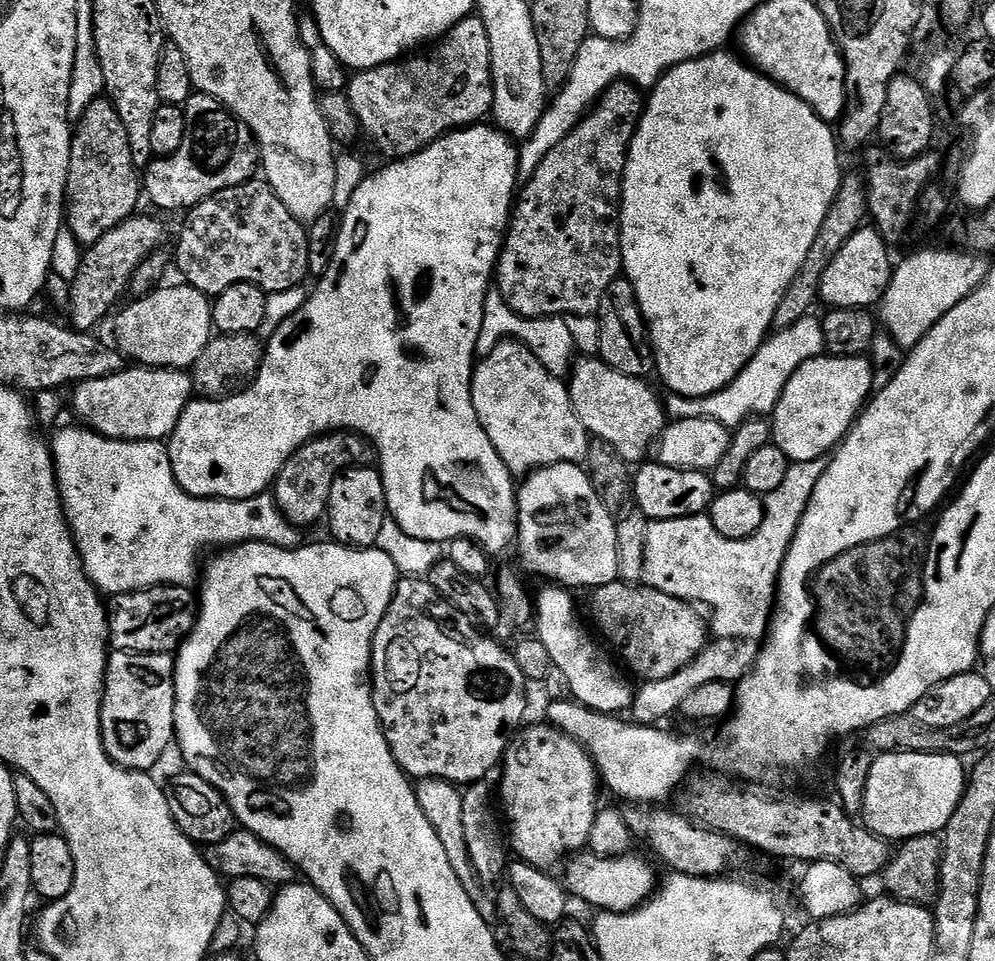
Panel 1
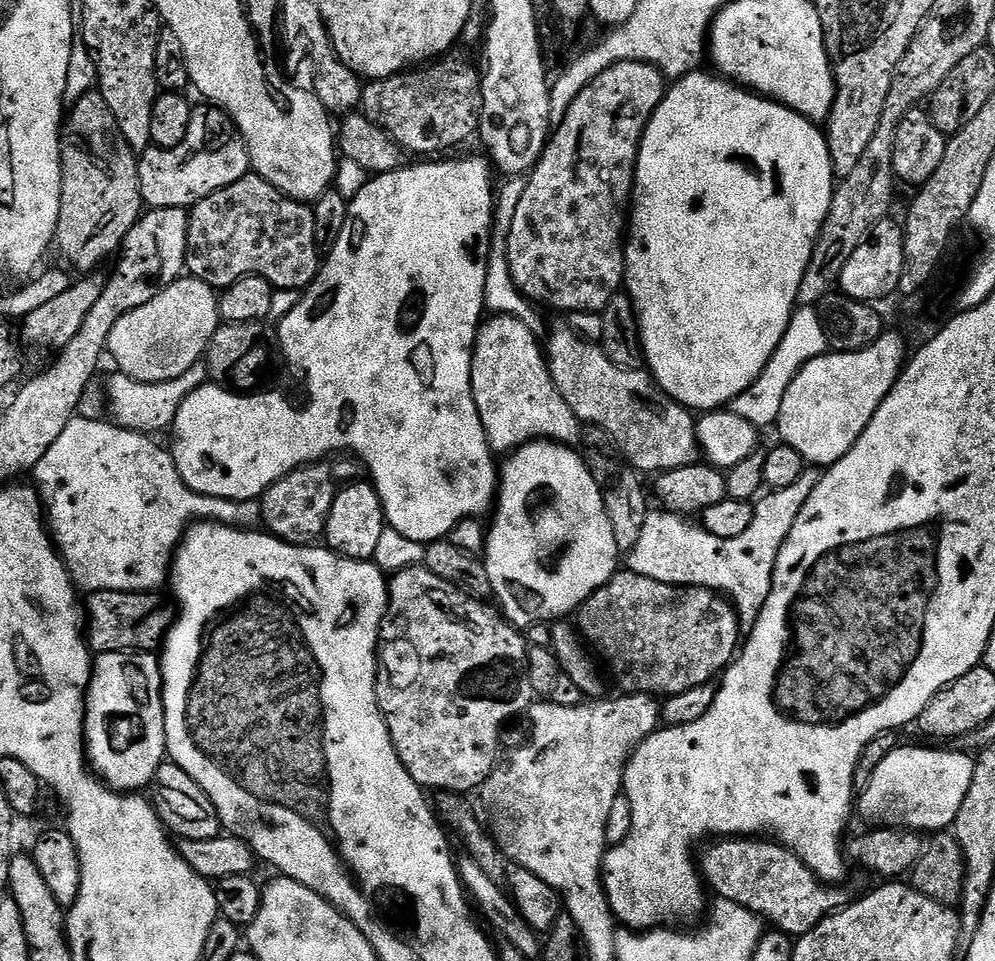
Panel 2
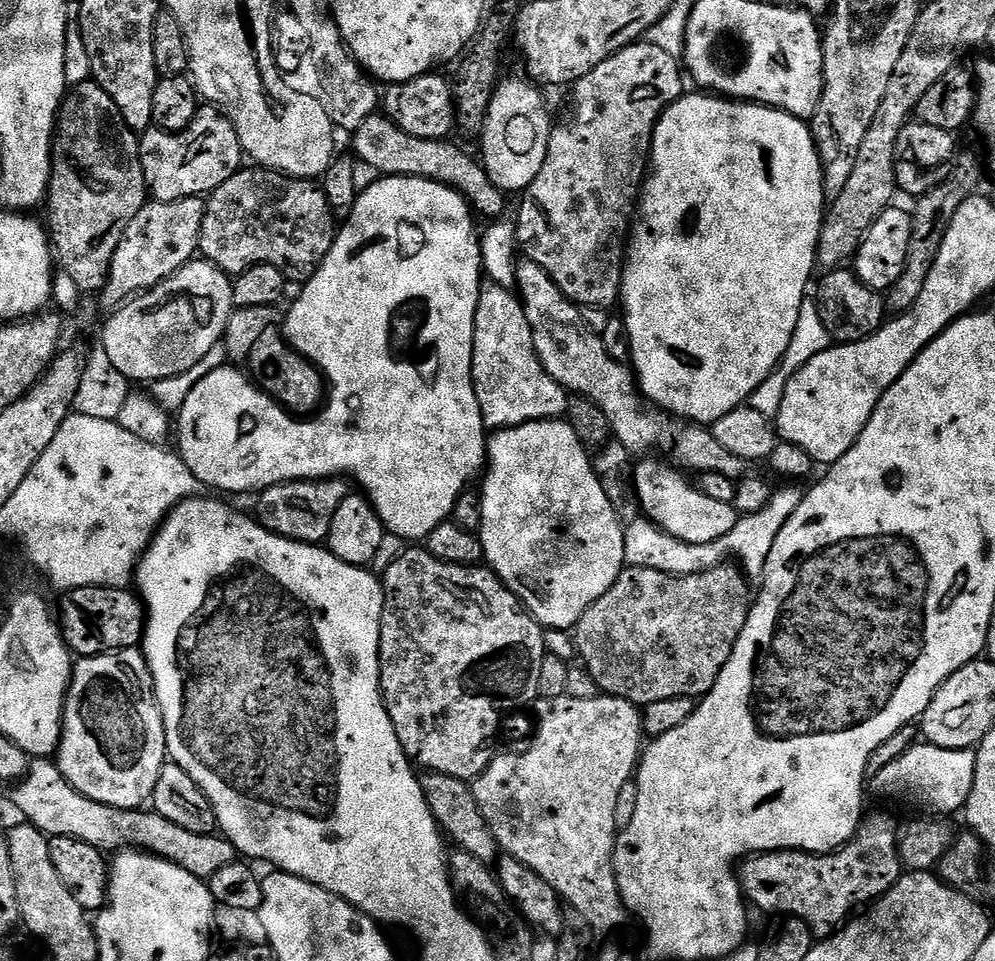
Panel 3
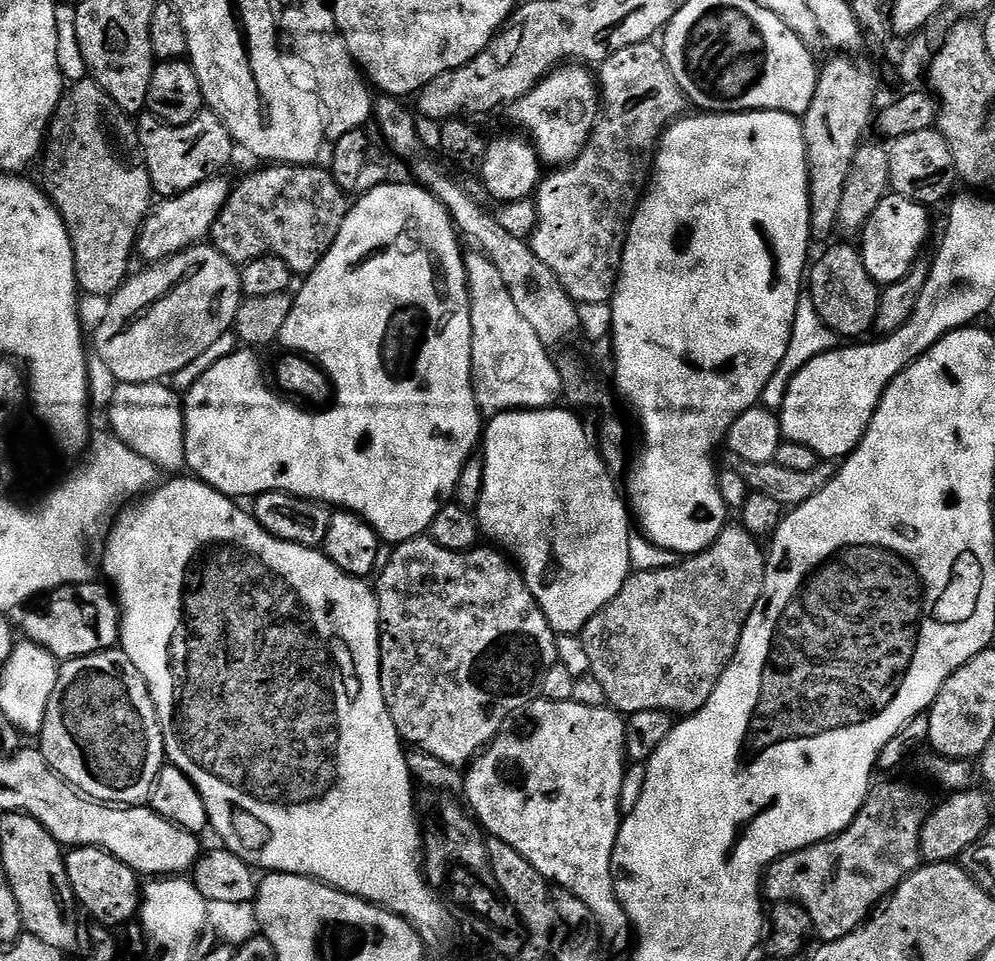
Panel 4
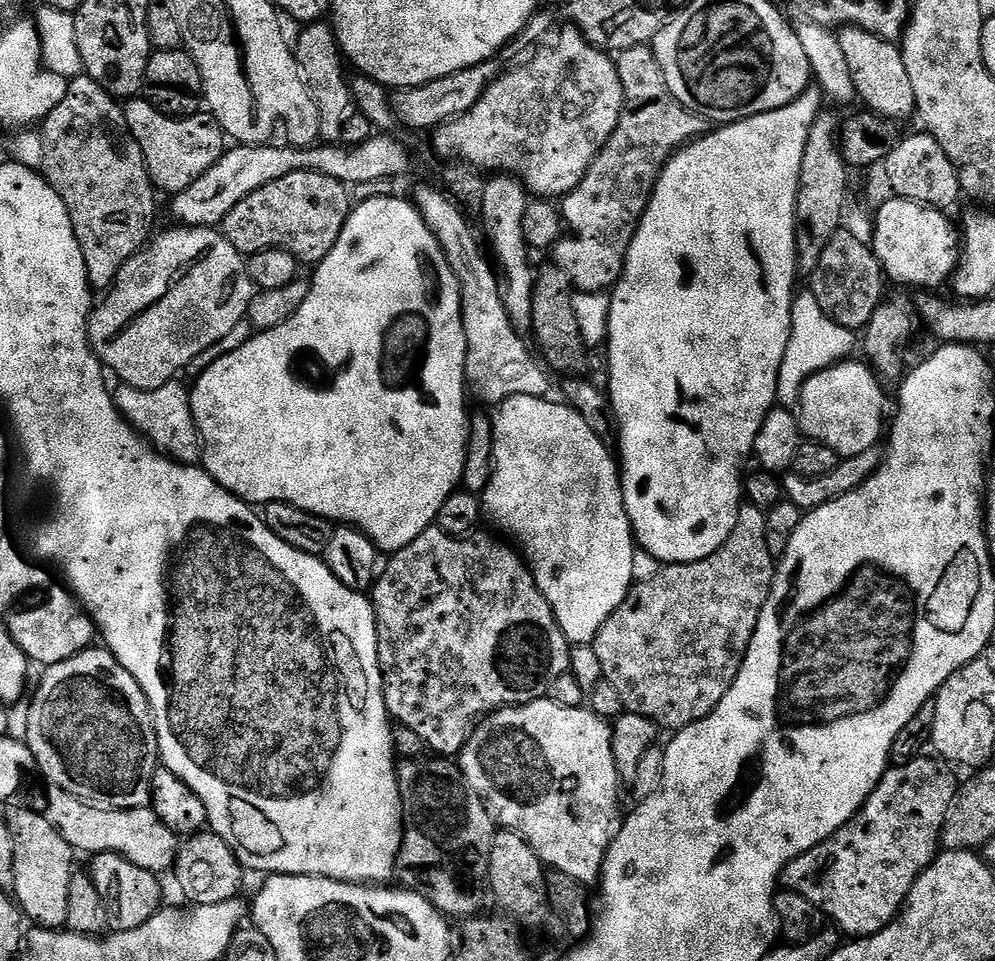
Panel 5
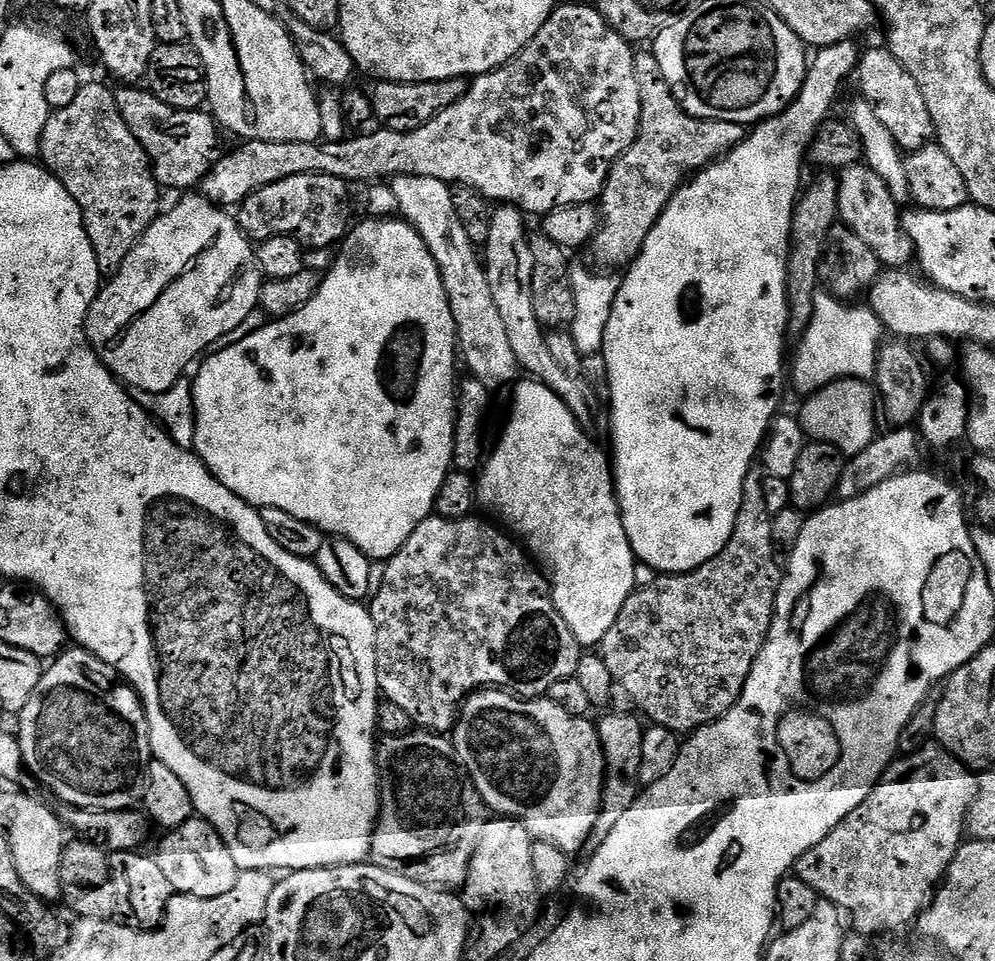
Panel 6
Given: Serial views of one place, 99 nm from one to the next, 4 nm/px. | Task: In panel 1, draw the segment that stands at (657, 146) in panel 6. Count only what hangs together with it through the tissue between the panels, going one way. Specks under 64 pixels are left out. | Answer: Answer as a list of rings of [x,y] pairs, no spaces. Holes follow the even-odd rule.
[[[617,80],[604,91],[603,96],[596,101],[594,107],[585,115],[584,119],[576,124],[576,128],[542,158],[542,162],[534,170],[530,179],[523,181],[518,195],[514,200],[514,207],[510,217],[506,243],[500,249],[500,259],[496,262],[494,273],[494,288],[502,294],[506,306],[514,310],[519,316],[562,316],[567,318],[570,314],[586,314],[589,318],[599,313],[601,304],[605,303],[608,291],[616,279],[621,279],[624,259],[620,253],[620,199],[622,198],[622,186],[624,185],[624,167],[628,161],[628,148],[640,125],[640,116],[644,112],[646,96],[635,84],[626,80]]]

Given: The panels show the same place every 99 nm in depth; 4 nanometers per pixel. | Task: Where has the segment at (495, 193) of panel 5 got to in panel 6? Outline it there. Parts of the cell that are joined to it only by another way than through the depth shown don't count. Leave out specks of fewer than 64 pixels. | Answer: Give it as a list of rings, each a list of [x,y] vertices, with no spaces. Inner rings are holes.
[[[500,204],[492,208],[490,222],[490,238],[482,246],[482,263],[484,273],[490,282],[490,295],[494,298],[494,306],[498,306],[498,315],[502,318],[506,329],[506,339],[510,341],[510,350],[514,350],[514,358],[521,369],[531,379],[539,380],[574,414],[574,418],[585,430],[591,429],[596,416],[592,413],[592,404],[583,392],[581,381],[569,379],[565,372],[558,367],[557,360],[550,354],[547,345],[546,329],[540,324],[534,314],[533,293],[531,288],[532,275],[535,272],[532,241],[529,233],[524,233],[525,213],[512,207],[511,204]]]

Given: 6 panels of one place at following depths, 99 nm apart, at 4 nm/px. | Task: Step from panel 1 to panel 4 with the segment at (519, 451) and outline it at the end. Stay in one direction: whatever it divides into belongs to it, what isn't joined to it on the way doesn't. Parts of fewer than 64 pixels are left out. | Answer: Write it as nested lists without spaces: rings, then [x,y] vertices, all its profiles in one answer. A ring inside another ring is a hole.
[[[476,250],[465,255],[464,265],[470,298],[472,389],[481,413],[515,412],[559,405],[563,386],[556,361],[538,334],[534,334],[530,322],[522,318],[518,306],[514,306],[514,298],[510,298],[510,290],[506,290],[506,282],[502,282],[498,266]]]

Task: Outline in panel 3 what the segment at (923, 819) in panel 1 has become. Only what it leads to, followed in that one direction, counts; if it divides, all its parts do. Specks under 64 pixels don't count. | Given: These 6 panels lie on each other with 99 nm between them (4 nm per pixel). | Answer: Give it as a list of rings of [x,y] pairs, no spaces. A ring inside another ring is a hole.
[[[918,742],[914,744],[912,748],[906,752],[906,754],[902,754],[902,757],[896,758],[894,762],[890,762],[890,764],[887,765],[885,769],[881,771],[881,773],[874,776],[872,778],[872,784],[874,784],[875,790],[884,796],[888,796],[890,798],[900,798],[902,800],[910,800],[926,808],[932,808],[934,810],[938,810],[940,812],[937,812],[937,813],[940,813],[940,814],[948,814],[944,812],[954,812],[954,811],[956,811],[957,813],[958,811],[961,811],[963,809],[965,802],[968,801],[970,794],[973,792],[975,765],[976,765],[976,754],[973,749],[964,749],[962,751],[946,750],[944,747],[936,747],[933,744],[930,744],[927,742]]]

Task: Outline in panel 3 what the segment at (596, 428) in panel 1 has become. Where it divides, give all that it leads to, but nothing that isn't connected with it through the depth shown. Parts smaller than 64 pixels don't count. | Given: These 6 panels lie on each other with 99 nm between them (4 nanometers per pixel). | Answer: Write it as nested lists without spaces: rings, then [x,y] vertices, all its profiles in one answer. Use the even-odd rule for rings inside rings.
[[[524,258],[517,263],[515,291],[526,310],[534,350],[546,374],[562,385],[565,392],[584,397],[598,406],[609,422],[611,435],[622,442],[633,457],[644,458],[649,454],[672,452],[671,463],[689,473],[722,474],[735,482],[749,475],[749,461],[738,458],[738,454],[730,454],[730,450],[726,450],[726,446],[714,438],[711,427],[681,420],[644,399],[633,369],[628,364],[619,364],[610,358],[610,354],[606,354],[606,344],[600,335],[586,326],[580,308],[573,300],[568,300],[562,290],[558,290],[550,274],[546,274],[538,262]]]

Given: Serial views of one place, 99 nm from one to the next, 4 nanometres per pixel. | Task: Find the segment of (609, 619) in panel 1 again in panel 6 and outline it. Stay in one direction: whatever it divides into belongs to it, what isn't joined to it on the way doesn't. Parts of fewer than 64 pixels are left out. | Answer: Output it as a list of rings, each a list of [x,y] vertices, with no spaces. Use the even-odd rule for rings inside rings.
[[[753,470],[748,473],[744,483],[742,506],[732,531],[732,537],[726,542],[726,546],[720,551],[720,554],[710,562],[698,566],[692,572],[660,574],[657,575],[654,582],[650,582],[650,586],[633,590],[630,598],[626,598],[622,610],[618,610],[618,618],[614,622],[614,626],[610,626],[610,631],[606,634],[606,638],[598,645],[599,655],[603,656],[606,662],[606,670],[610,670],[613,684],[625,688],[626,694],[630,694],[633,705],[637,709],[641,708],[639,711],[645,717],[648,715],[652,724],[668,728],[671,732],[691,734],[697,732],[700,728],[705,728],[707,724],[713,724],[715,720],[721,720],[740,701],[740,695],[746,686],[746,678],[750,678],[750,670],[754,666],[754,662],[758,658],[758,654],[768,637],[768,631],[772,625],[774,610],[776,609],[776,599],[778,598],[778,590],[780,589],[780,581],[782,579],[782,568],[781,565],[780,568],[776,565],[778,549],[772,542],[773,515],[768,512],[766,498],[763,497],[764,479],[765,477],[759,471]]]

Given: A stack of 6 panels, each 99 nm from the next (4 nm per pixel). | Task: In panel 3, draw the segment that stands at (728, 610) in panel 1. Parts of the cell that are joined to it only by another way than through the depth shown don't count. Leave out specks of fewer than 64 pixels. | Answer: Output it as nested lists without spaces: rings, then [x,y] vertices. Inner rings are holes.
[[[800,486],[777,487],[773,491],[770,502],[758,510],[758,514],[740,516],[734,530],[722,539],[705,544],[691,544],[674,538],[647,518],[641,518],[624,525],[624,562],[629,568],[649,568],[662,570],[666,574],[685,576],[710,570],[714,566],[725,563],[729,558],[738,562],[749,581],[756,582],[763,577],[766,558],[770,558],[770,550],[774,550],[774,538],[778,538],[778,530],[790,522],[790,514],[798,510],[804,500],[805,489]]]

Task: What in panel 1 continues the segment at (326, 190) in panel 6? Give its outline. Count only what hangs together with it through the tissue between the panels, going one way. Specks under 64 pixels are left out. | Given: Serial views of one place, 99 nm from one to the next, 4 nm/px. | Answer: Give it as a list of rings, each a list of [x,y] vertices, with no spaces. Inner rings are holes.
[[[253,178],[244,184],[218,190],[218,194],[193,206],[184,218],[180,237],[176,240],[174,268],[184,275],[181,276],[183,283],[197,288],[203,296],[215,298],[222,294],[222,290],[230,290],[230,286],[235,284],[257,284],[271,294],[301,287],[304,279],[309,279],[308,229],[301,220],[294,218],[294,214],[290,214],[290,210],[286,210],[286,206],[282,206],[282,198],[274,194],[263,178]]]

